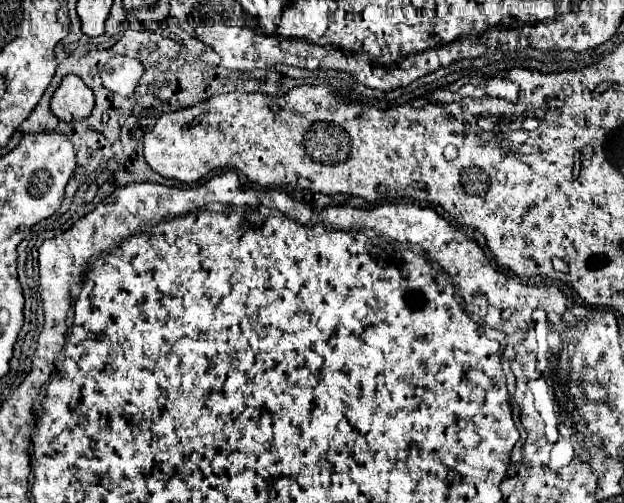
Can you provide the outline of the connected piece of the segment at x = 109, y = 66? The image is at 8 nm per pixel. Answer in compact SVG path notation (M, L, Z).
M118 55L110 59L102 69L102 83L108 91L118 93L122 97L130 97L144 73L144 67L140 61Z

